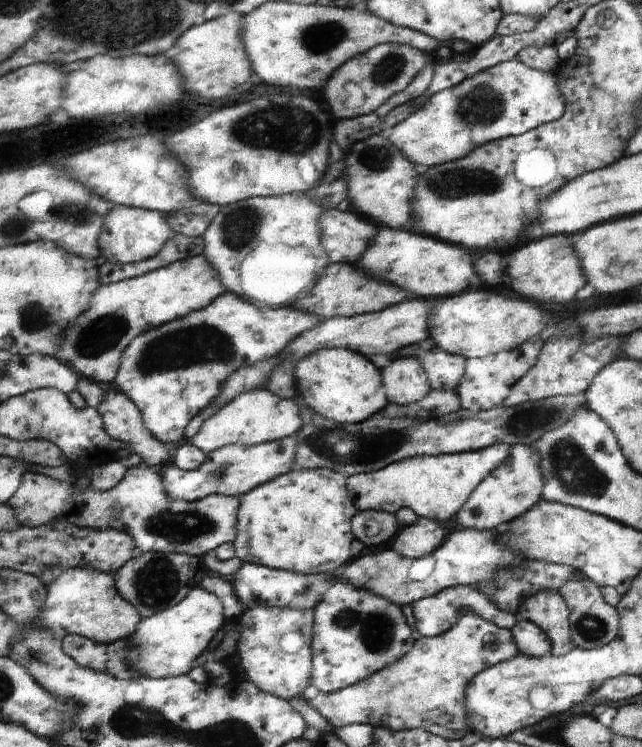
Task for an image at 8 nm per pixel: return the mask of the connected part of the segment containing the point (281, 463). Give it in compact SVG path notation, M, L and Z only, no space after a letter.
M295 435L282 440L268 441L254 446L242 444L226 445L214 453L208 453L200 468L191 471L170 466L162 473L162 482L171 498L192 502L208 495L221 494L229 497L241 497L250 493L256 486L263 485L273 478L282 477L296 468L299 439Z

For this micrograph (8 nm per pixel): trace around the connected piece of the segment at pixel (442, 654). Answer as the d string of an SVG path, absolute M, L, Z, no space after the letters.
M475 611L460 612L452 629L440 636L420 636L411 652L394 665L346 688L331 693L319 692L308 702L334 729L359 724L401 731L427 729L436 724L466 731L469 729L467 686L484 669L514 658L518 649L511 630L480 618Z

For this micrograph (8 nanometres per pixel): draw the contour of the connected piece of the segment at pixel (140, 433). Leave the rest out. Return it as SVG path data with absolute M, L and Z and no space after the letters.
M116 387L115 390L108 391L106 400L100 404L98 410L103 417L104 427L109 436L115 439L116 442L121 441L129 444L134 453L138 453L142 456L144 464L156 468L156 466L164 464L171 457L166 446L162 444L162 442L158 442L152 430L146 426L146 419L138 404L136 404L136 402L134 402L124 391Z

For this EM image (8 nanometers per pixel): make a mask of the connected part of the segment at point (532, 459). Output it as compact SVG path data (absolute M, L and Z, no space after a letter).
M514 445L506 461L494 470L464 501L454 520L465 529L495 530L499 525L522 517L543 498L545 479L541 472L542 458L531 445Z

